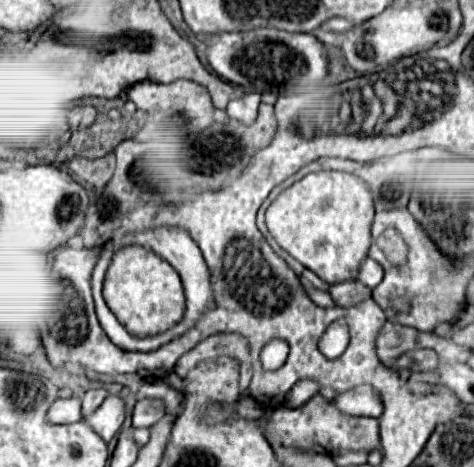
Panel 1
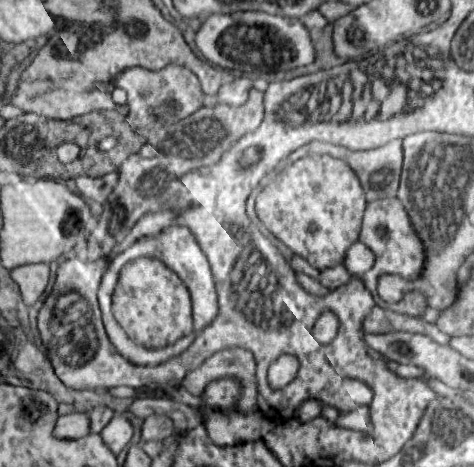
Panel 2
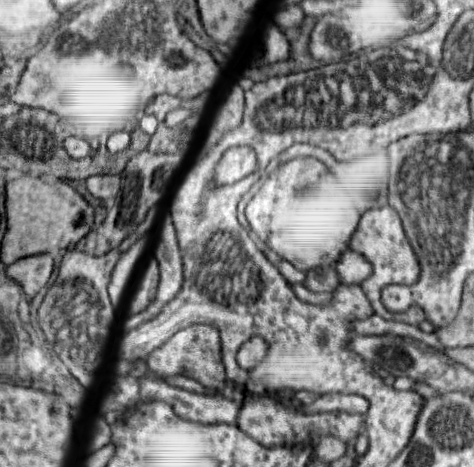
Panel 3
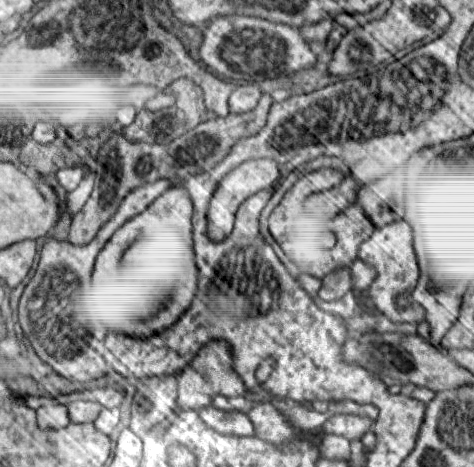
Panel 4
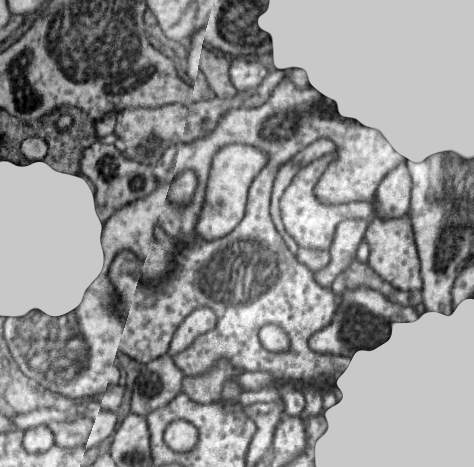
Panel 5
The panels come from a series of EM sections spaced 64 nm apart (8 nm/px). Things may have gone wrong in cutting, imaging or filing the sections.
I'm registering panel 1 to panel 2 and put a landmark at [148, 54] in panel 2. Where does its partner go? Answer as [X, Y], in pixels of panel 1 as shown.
[157, 68]

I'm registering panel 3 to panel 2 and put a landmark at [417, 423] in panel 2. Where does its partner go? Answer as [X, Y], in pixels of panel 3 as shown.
[415, 432]

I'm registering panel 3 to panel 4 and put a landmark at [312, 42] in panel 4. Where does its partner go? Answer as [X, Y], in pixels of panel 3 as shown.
[280, 26]

